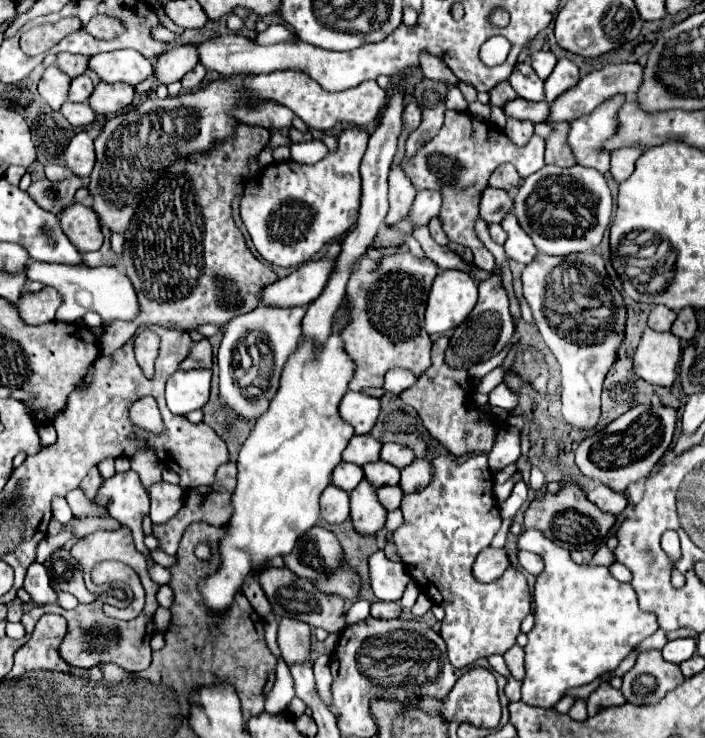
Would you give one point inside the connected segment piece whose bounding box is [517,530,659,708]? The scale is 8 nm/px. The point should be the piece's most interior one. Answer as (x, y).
(586, 622)

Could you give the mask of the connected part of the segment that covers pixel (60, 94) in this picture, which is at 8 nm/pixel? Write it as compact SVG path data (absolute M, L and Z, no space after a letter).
M49 66L43 78L39 80L39 94L53 110L59 110L61 104L67 100L69 84L71 84L71 78L67 74L63 74L57 66Z

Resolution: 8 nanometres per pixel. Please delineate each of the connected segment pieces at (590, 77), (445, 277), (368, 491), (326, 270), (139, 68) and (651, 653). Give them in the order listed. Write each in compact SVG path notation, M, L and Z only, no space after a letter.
M611 64L605 66L601 70L595 70L591 74L587 74L585 78L579 80L579 84L571 90L567 90L559 100L555 100L551 104L551 114L547 118L547 122L561 122L561 120L577 120L583 114L593 112L599 104L603 104L605 100L617 96L617 94L625 94L625 96L635 96L637 88L641 86L641 76L643 76L643 66L641 64Z
M443 270L433 280L427 308L425 328L429 334L441 334L457 328L477 302L477 282L461 270Z
M367 480L359 482L359 486L349 496L351 496L351 520L357 532L375 534L385 526L387 510L377 500L377 492Z
M319 258L305 262L299 270L293 270L287 278L277 280L267 286L261 294L261 304L265 306L307 306L319 298L331 272L335 270L335 258Z
M113 50L91 56L89 68L105 82L139 84L153 74L153 64L135 50Z
M647 650L623 676L621 692L629 702L655 704L679 686L679 666L663 660L661 650Z

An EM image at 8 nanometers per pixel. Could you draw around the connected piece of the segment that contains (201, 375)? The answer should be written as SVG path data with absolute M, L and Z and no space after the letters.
M177 370L167 380L167 406L173 414L187 414L203 408L209 400L211 370Z

